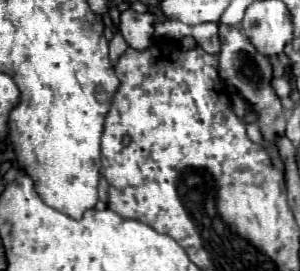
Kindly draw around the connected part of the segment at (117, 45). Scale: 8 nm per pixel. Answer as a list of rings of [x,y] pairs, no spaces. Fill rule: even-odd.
[[[115,32],[113,40],[109,42],[109,54],[111,54],[111,60],[113,60],[113,62],[117,62],[117,58],[125,54],[125,50],[127,50],[127,44],[125,44],[123,36],[121,36],[119,32]]]

